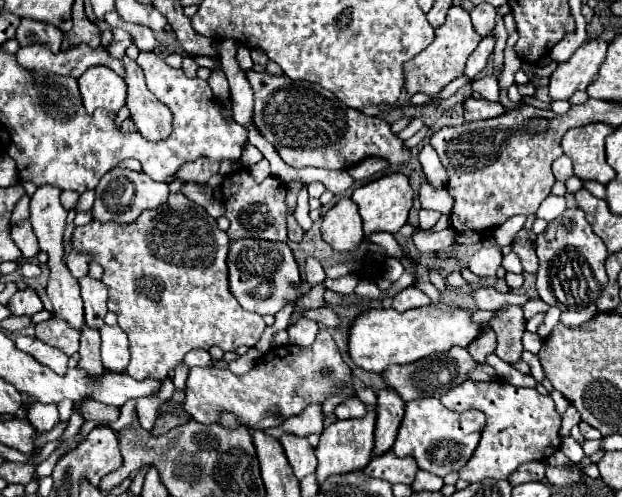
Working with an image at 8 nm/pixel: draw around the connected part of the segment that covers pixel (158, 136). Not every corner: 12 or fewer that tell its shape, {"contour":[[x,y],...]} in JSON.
{"contour":[[124,56],[126,106],[146,140],[172,134],[172,114],[146,88],[142,68]]}

